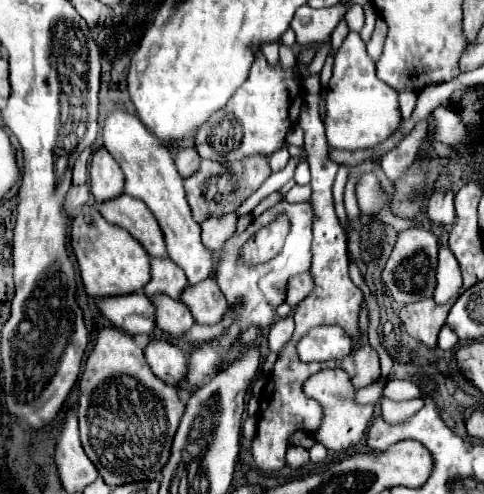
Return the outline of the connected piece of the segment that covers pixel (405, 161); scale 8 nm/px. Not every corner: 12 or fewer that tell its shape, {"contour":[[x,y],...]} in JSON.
{"contour":[[421,121],[398,147],[382,157],[382,171],[394,181],[414,161],[426,139]]}

